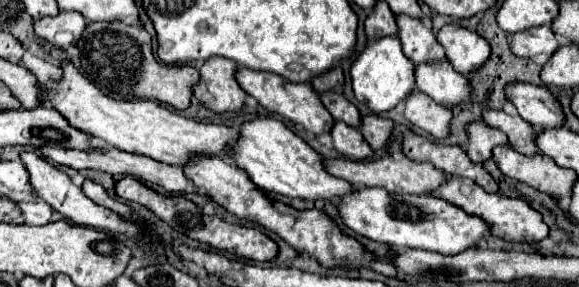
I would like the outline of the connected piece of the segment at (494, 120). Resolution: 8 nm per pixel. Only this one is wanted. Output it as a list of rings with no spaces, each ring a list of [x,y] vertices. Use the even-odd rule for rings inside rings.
[[[486,110],[484,112],[484,120],[486,124],[498,128],[500,132],[504,132],[510,140],[510,146],[520,152],[520,154],[528,154],[528,156],[536,156],[538,148],[536,148],[536,132],[534,126],[528,124],[526,120],[522,120],[520,116],[508,116],[502,110]]]

